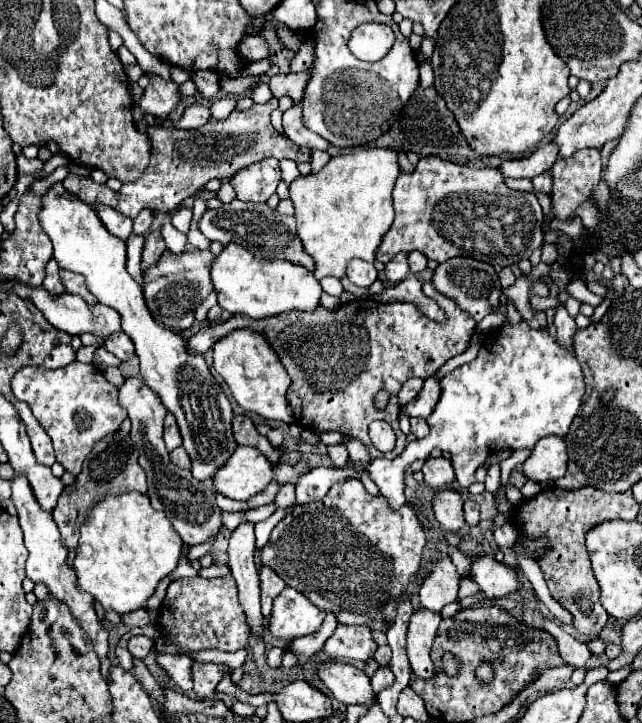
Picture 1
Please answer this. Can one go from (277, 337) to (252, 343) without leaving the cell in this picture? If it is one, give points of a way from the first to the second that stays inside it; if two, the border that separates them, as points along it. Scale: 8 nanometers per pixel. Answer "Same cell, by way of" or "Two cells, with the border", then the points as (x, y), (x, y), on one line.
Two cells, with the border (226, 336), (237, 329), (248, 329), (262, 334), (268, 341), (271, 349), (278, 355), (279, 361), (283, 364)

